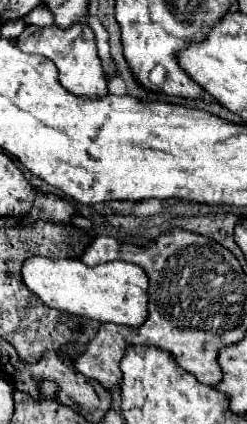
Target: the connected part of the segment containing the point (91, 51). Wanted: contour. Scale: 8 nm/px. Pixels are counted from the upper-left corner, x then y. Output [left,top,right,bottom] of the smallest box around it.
[17,23,107,99]

